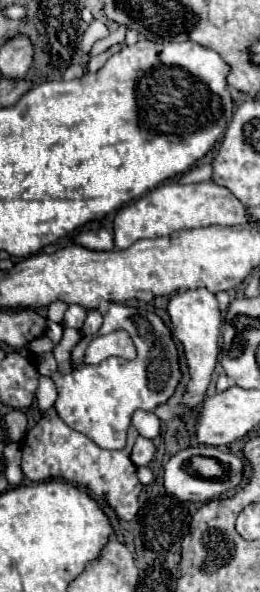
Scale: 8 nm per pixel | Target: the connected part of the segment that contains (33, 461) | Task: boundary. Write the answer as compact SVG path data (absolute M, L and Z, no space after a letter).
M51 408L41 416L41 420L27 432L25 440L21 442L21 468L31 482L61 478L71 484L83 486L91 494L103 496L115 508L119 520L131 520L139 510L137 500L143 488L143 484L137 478L137 466L131 462L131 448L137 436L137 428L129 426L129 440L123 450L103 450L97 448L97 444L91 438L85 438L85 434L61 422L57 410Z

